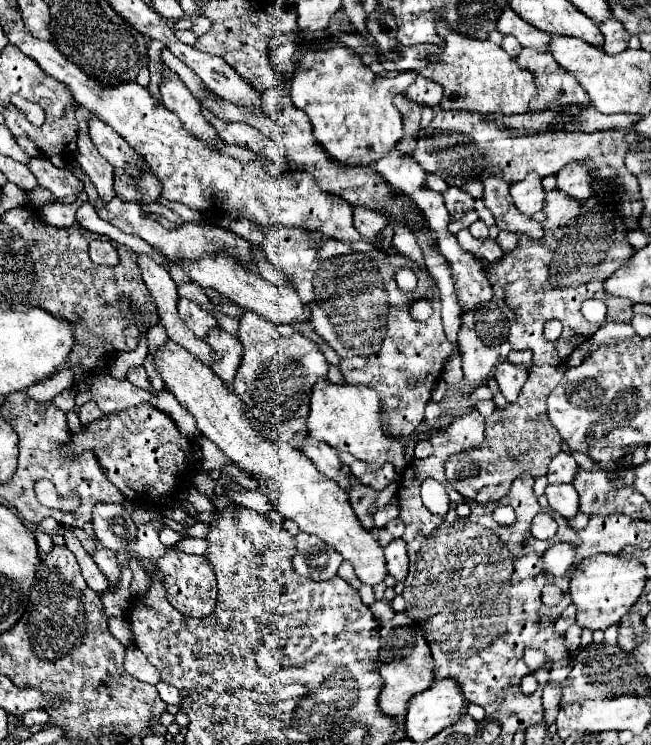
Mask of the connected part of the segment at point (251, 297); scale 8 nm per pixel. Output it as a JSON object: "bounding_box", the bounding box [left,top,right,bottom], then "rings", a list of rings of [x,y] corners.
{"bounding_box":[180,257,310,325],"rings":[[[214,257],[214,261],[200,261],[198,265],[190,265],[190,261],[180,263],[182,269],[192,277],[192,281],[200,287],[212,287],[218,293],[226,295],[230,301],[240,305],[246,311],[254,311],[278,325],[296,325],[306,323],[310,319],[310,309],[300,301],[298,293],[290,287],[276,287],[270,281],[262,279],[250,269],[242,269],[242,265],[234,265],[234,261],[226,261],[226,257]]]}

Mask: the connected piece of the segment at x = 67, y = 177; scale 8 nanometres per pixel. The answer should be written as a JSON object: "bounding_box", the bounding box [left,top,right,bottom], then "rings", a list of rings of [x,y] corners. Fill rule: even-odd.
{"bounding_box":[28,157,84,199],"rings":[[[46,157],[30,159],[28,169],[36,175],[38,185],[46,187],[56,199],[72,197],[84,191],[84,181],[78,179],[70,169],[54,167]]]}

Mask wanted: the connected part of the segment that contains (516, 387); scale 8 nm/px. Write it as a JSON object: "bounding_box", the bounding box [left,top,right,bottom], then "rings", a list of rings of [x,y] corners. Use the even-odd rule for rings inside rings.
{"bounding_box":[494,361,528,401],"rings":[[[502,361],[496,371],[494,371],[494,377],[500,385],[500,393],[508,399],[508,401],[516,401],[522,385],[526,383],[526,377],[528,377],[528,369],[524,365],[514,365],[514,363],[508,363],[508,361]]]}

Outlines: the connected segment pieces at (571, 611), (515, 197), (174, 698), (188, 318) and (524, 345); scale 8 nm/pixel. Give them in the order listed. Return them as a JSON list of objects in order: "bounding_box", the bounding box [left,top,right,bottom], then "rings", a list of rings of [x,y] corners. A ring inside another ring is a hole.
[{"bounding_box":[554,605,576,633],"rings":[[[568,605],[566,607],[566,611],[560,615],[560,619],[554,623],[554,629],[558,631],[558,633],[564,633],[570,625],[574,625],[576,623],[576,607],[574,605]]]},{"bounding_box":[510,173,544,217],"rings":[[[528,173],[524,181],[520,181],[518,185],[512,185],[510,195],[516,209],[522,211],[524,215],[532,217],[534,213],[542,211],[544,189],[542,189],[542,179],[538,179],[536,173]]]},{"bounding_box":[156,681,180,705],"rings":[[[160,681],[160,683],[156,685],[156,691],[158,691],[158,695],[160,695],[160,699],[162,699],[164,703],[168,703],[168,705],[180,705],[180,693],[178,693],[176,687]]]},{"bounding_box":[178,299,218,339],"rings":[[[180,299],[178,301],[178,313],[180,313],[182,321],[192,329],[192,333],[198,339],[206,339],[208,331],[218,327],[218,323],[216,323],[216,319],[214,319],[212,313],[200,309],[196,303],[192,303],[188,299]]]},{"bounding_box":[486,189,634,365],"rings":[[[554,189],[546,193],[544,211],[548,213],[548,219],[544,221],[546,241],[530,241],[530,237],[518,235],[520,245],[492,263],[486,269],[486,275],[494,289],[492,301],[502,307],[506,317],[510,317],[508,341],[512,349],[530,349],[534,365],[560,365],[578,345],[598,331],[598,323],[590,323],[582,317],[580,307],[584,299],[602,299],[608,307],[606,321],[632,321],[632,301],[606,293],[604,281],[624,267],[634,255],[634,249],[626,241],[624,223],[620,219],[602,219],[602,211],[590,207],[590,201],[578,205]],[[550,319],[564,323],[562,337],[554,343],[542,337],[542,327]]]}]

